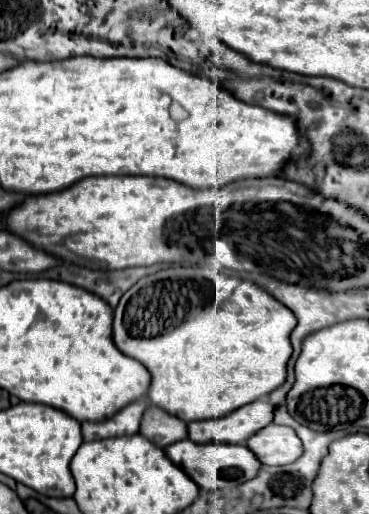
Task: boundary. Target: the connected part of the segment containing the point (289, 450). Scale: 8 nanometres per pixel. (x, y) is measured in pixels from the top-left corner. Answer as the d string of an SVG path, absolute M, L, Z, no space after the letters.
M268 424L260 434L254 434L246 446L266 466L284 466L296 462L302 454L302 442L288 426Z

